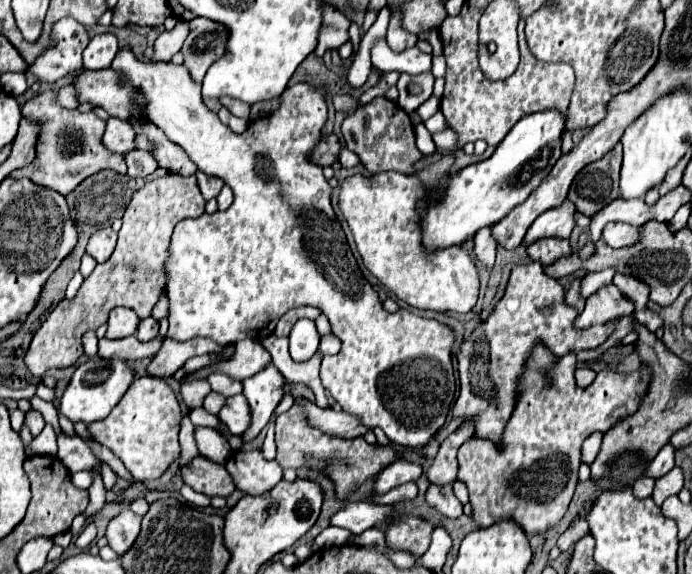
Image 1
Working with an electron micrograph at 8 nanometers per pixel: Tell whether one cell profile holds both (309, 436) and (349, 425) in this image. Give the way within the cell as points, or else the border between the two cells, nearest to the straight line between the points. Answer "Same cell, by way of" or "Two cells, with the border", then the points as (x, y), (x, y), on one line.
Two cells, with the border (298, 401), (299, 405), (306, 411), (308, 422), (312, 426), (319, 428), (322, 432), (327, 432), (340, 438), (354, 439), (364, 437)

